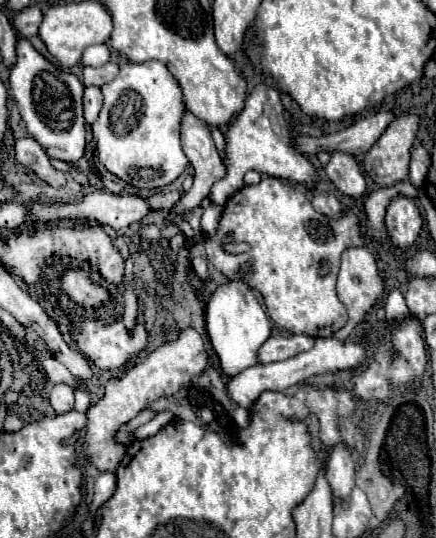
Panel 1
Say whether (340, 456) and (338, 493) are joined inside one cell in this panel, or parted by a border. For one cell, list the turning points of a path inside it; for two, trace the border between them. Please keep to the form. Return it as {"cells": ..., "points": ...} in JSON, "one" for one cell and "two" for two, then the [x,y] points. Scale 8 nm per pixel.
{"cells":"one","points":[[339,475]]}

